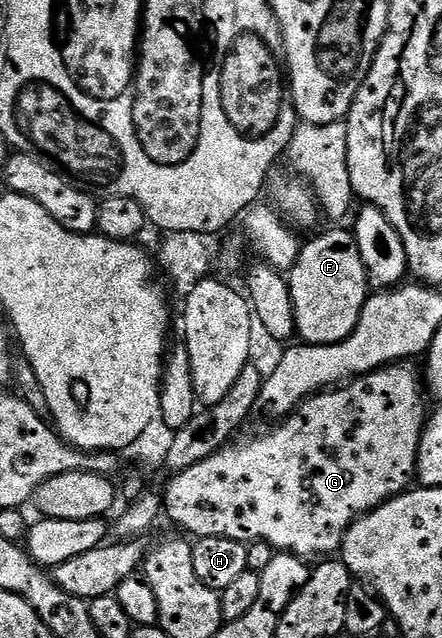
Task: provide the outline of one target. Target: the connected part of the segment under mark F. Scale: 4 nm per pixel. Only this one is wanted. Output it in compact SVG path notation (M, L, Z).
M332 228L305 243L290 271L296 336L305 344L336 344L356 329L360 312L370 295L368 275L351 231Z

